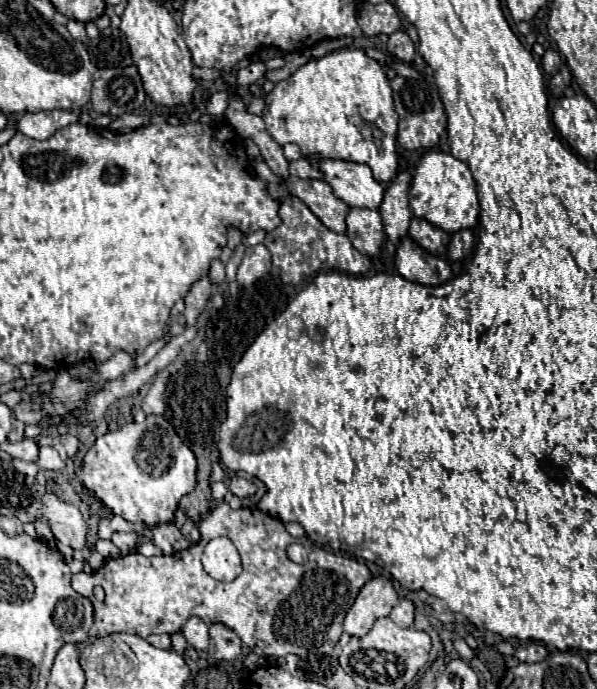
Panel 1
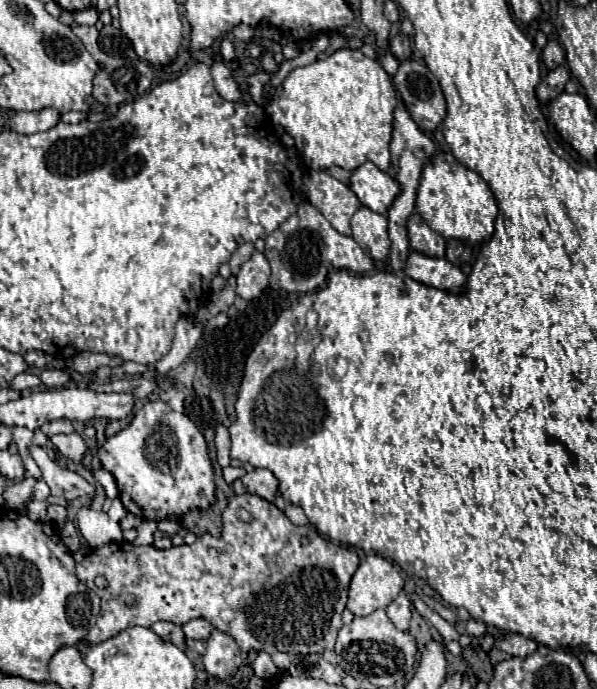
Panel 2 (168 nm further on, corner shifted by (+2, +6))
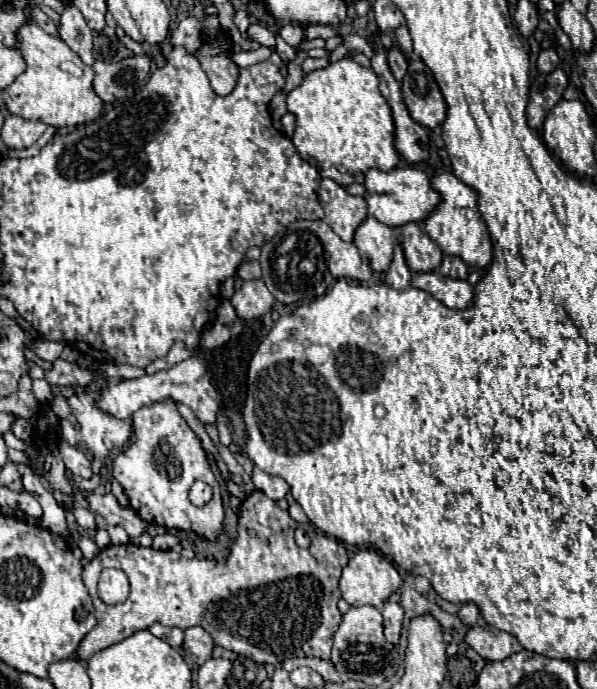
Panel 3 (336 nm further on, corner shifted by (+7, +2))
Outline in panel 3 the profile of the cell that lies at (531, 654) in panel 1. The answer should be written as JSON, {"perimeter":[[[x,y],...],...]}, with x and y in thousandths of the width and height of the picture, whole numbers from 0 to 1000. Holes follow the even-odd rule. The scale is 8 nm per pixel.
{"perimeter":[[[794,907],[781,922],[781,933],[817,959],[844,959],[874,942],[861,922],[821,907]]]}

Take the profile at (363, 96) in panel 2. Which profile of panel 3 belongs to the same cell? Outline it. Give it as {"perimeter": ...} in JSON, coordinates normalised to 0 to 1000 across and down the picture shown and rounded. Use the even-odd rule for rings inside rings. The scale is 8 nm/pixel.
{"perimeter":[[[576,83],[563,91],[553,91],[543,100],[529,100],[509,109],[509,118],[489,129],[479,141],[482,164],[496,170],[496,184],[489,196],[489,208],[506,231],[513,231],[539,257],[559,260],[566,269],[583,269],[593,263],[606,263],[616,245],[653,248],[663,242],[670,225],[660,216],[660,179],[657,164],[647,144],[637,138],[630,106],[616,97],[600,94],[586,83]]]}

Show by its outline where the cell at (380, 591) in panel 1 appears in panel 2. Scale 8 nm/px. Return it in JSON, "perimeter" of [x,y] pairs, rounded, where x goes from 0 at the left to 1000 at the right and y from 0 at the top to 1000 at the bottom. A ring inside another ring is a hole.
{"perimeter":[[[615,806],[585,849],[581,881],[595,893],[618,893],[645,884],[675,855],[675,837],[665,823],[638,806]]]}

